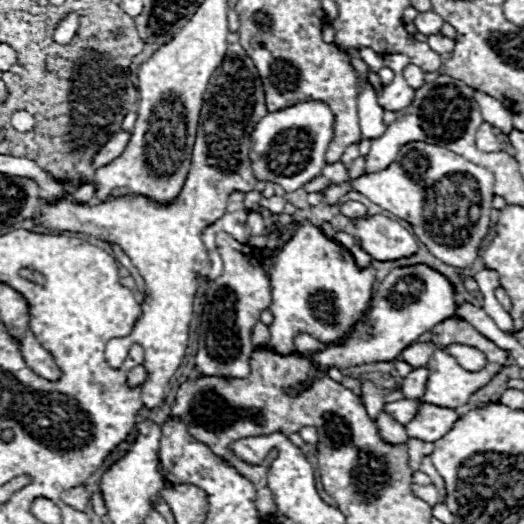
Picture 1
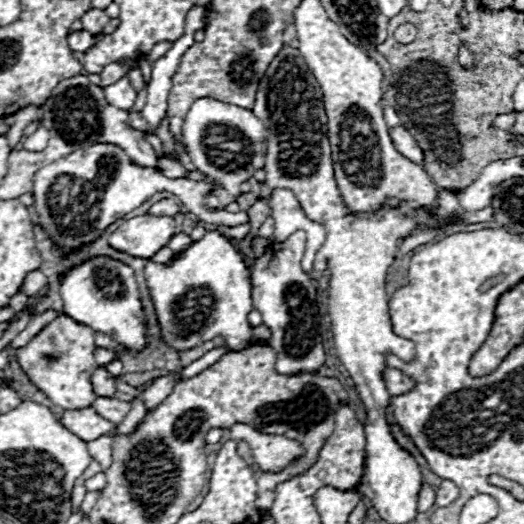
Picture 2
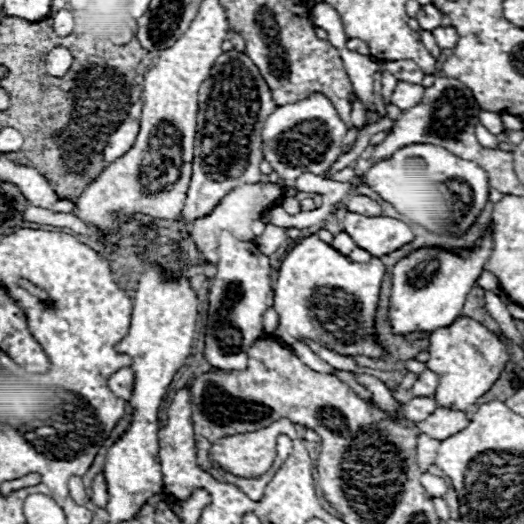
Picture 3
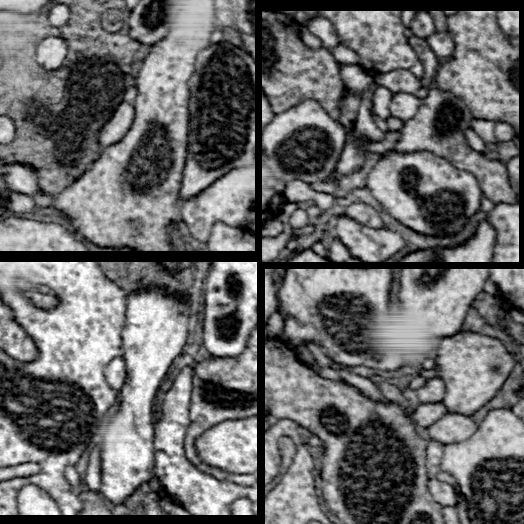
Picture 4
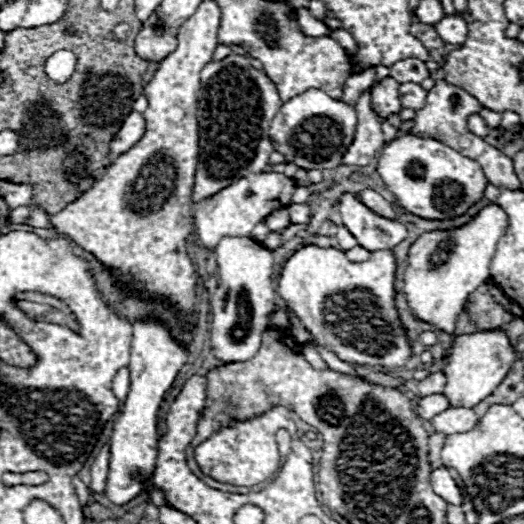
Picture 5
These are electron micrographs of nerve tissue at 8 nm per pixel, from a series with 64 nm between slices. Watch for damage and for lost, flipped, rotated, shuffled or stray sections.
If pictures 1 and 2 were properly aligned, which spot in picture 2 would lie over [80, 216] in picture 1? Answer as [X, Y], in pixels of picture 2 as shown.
[443, 216]

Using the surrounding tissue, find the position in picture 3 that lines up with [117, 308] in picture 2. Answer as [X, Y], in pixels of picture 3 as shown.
[406, 308]

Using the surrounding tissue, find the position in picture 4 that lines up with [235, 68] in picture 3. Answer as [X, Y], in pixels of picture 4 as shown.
[227, 57]

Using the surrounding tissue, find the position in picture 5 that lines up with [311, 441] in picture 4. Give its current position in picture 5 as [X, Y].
[308, 435]

